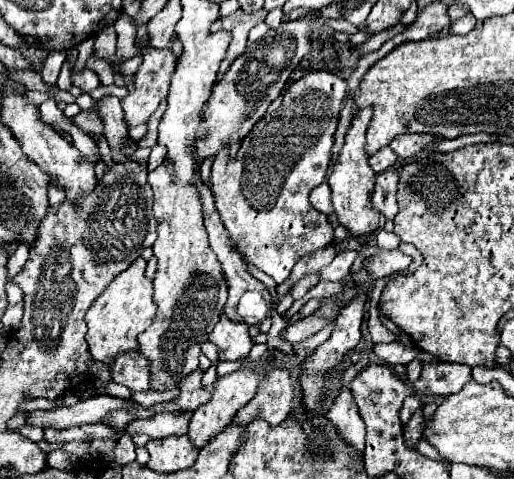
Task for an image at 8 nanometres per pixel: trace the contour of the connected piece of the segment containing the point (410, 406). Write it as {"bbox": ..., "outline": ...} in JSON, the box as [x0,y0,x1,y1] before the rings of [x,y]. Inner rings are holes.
{"bbox":[401,396,421,424],"outline":[[[409,396],[409,398],[405,398],[403,408],[401,408],[401,422],[407,424],[407,420],[411,418],[411,414],[413,414],[415,410],[419,410],[419,408],[421,408],[421,400],[419,400],[417,396]]]}

